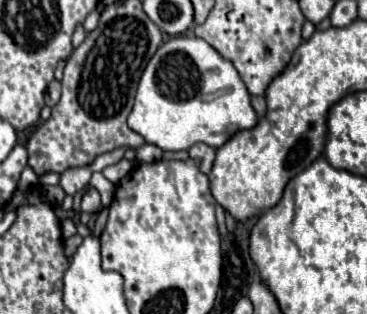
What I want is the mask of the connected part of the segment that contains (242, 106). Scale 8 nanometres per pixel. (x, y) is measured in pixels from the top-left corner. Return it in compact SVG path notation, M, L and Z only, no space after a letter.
M192 34L174 36L156 50L156 54L148 62L140 78L136 102L128 116L128 126L134 132L142 134L148 144L156 144L158 148L172 150L172 152L188 150L196 142L204 142L212 148L220 148L238 130L254 128L256 122L258 116L250 104L250 94L234 64L222 58L206 40Z

